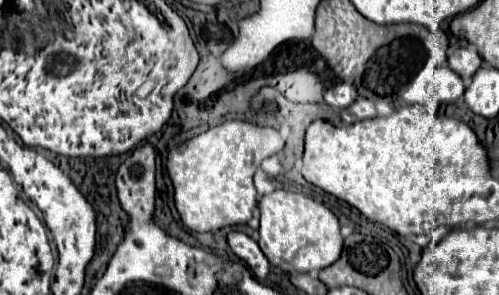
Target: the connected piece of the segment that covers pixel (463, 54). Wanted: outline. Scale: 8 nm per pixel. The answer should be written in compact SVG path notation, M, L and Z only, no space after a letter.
M461 46L461 48L455 48L453 52L449 52L449 66L453 72L457 72L463 78L465 86L469 86L473 74L481 66L481 62L483 60L475 48L463 48Z

